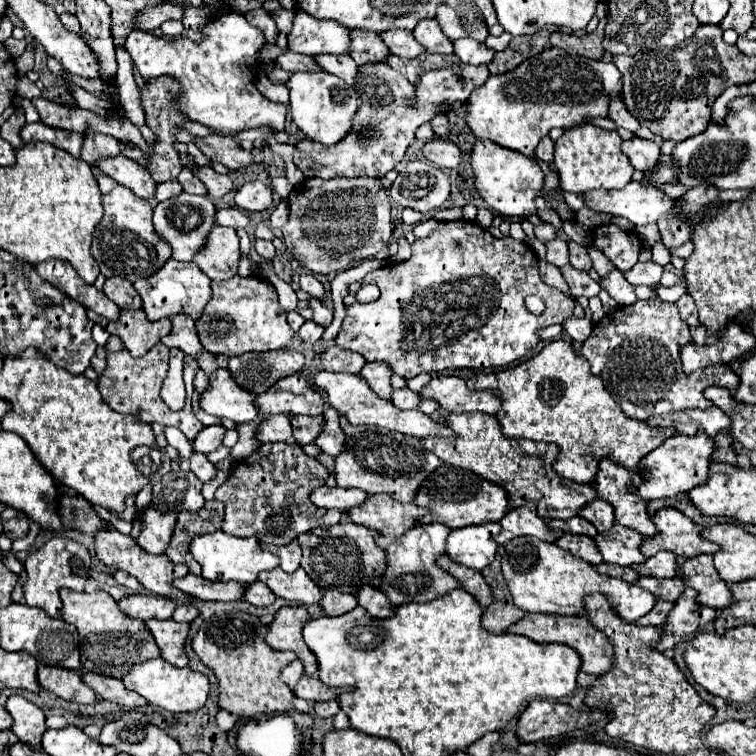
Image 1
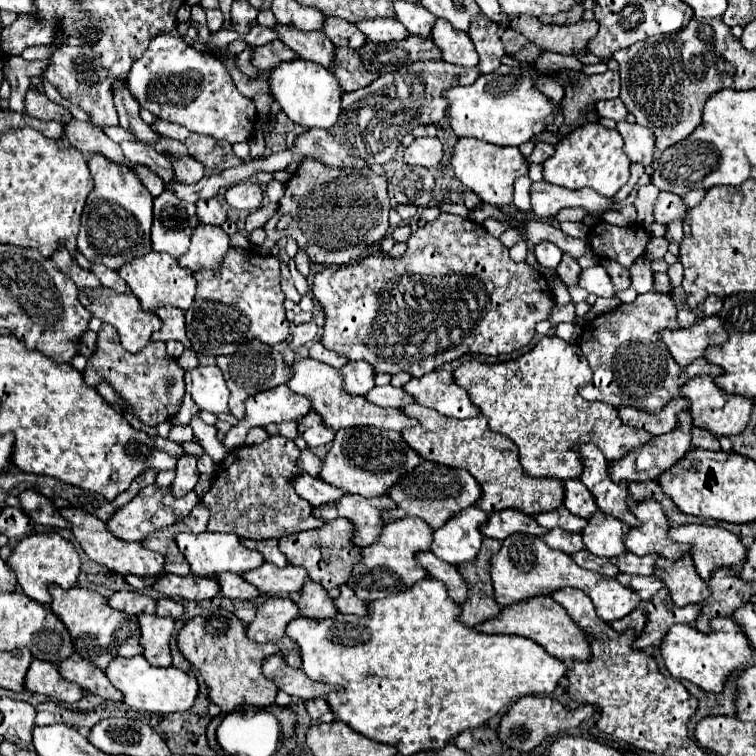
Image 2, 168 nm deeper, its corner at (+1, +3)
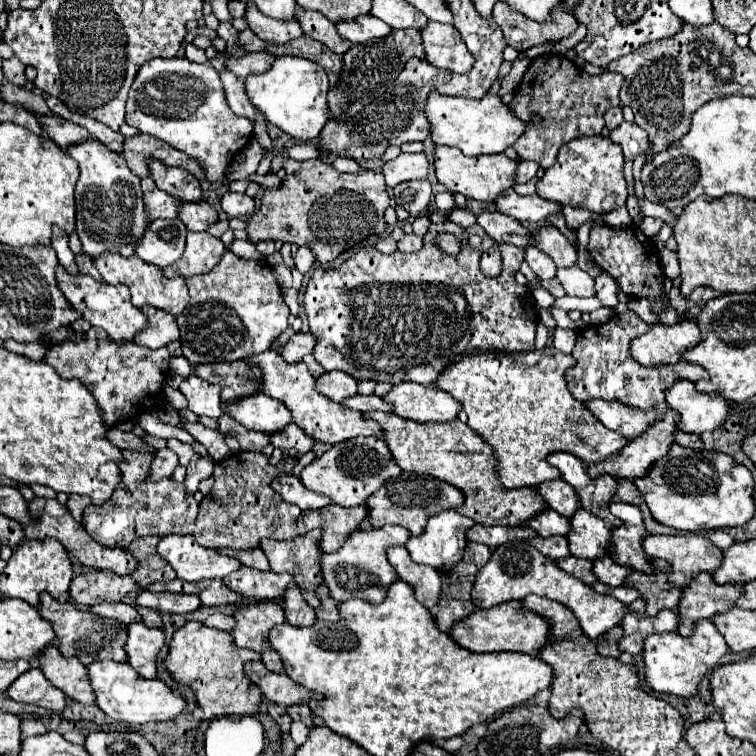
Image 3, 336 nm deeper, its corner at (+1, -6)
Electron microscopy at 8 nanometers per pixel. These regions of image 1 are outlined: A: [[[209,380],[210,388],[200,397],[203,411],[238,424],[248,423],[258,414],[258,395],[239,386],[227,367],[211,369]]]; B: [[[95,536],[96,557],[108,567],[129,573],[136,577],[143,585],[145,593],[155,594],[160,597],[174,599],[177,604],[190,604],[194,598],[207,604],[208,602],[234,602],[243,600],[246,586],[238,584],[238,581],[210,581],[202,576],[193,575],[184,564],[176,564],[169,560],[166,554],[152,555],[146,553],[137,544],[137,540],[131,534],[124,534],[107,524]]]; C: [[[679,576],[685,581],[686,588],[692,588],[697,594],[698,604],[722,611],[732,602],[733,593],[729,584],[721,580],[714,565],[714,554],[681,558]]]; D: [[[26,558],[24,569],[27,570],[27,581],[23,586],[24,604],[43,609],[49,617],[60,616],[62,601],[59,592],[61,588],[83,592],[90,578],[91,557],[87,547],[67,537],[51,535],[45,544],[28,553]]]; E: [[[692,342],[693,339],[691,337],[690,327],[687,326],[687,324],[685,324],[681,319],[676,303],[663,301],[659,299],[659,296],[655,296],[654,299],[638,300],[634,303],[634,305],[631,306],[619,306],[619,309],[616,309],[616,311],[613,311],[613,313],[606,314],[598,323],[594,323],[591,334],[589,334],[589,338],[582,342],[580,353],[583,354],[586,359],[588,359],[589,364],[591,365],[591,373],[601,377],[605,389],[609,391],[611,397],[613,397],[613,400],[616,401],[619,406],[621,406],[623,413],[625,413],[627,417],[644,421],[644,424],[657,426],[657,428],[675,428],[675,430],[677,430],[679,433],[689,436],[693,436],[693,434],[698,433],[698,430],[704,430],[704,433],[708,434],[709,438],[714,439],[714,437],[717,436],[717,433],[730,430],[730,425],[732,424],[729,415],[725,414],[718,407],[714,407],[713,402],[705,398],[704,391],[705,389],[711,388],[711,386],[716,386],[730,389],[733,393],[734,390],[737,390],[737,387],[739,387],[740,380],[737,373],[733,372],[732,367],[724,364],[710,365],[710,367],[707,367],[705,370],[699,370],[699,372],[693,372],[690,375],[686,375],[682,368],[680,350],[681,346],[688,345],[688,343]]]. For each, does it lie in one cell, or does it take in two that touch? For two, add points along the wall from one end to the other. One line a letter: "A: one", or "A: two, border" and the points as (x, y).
A: one
B: two, border (189, 573), (178, 577), (173, 583), (193, 598)
C: one
D: one
E: two, border (713, 406), (707, 408), (672, 409), (658, 415), (649, 416), (644, 421)

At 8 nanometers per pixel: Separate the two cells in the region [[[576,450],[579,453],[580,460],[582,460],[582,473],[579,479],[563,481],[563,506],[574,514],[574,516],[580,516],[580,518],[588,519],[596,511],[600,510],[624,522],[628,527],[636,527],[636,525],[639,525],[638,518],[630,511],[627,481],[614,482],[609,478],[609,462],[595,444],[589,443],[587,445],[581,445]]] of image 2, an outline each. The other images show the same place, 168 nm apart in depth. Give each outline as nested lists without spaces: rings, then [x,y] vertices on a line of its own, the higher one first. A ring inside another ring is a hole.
[[[595,444],[581,445],[576,450],[582,460],[579,479],[591,492],[596,507],[628,527],[639,525],[638,518],[630,511],[627,481],[614,482],[609,478],[609,462]]]
[[[568,479],[563,481],[564,500],[563,506],[574,516],[588,519],[599,510],[594,502],[591,492],[582,484],[580,479]]]

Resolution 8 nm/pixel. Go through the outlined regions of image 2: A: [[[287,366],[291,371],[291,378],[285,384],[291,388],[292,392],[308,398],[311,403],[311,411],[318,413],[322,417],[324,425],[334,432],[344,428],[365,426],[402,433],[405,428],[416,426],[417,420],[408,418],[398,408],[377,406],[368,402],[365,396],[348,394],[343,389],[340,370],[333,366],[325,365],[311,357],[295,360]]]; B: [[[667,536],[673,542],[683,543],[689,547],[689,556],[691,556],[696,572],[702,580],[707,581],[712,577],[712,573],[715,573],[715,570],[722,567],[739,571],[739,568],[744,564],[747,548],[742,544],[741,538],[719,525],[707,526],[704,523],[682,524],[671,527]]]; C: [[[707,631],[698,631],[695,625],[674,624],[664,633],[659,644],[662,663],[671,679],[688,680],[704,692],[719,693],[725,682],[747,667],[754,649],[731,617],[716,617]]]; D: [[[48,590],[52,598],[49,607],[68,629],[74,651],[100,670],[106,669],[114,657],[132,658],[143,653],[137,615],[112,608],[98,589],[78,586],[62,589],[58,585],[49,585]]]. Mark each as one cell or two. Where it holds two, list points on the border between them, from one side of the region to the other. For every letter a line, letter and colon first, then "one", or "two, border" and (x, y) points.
A: one
B: one
C: one
D: one

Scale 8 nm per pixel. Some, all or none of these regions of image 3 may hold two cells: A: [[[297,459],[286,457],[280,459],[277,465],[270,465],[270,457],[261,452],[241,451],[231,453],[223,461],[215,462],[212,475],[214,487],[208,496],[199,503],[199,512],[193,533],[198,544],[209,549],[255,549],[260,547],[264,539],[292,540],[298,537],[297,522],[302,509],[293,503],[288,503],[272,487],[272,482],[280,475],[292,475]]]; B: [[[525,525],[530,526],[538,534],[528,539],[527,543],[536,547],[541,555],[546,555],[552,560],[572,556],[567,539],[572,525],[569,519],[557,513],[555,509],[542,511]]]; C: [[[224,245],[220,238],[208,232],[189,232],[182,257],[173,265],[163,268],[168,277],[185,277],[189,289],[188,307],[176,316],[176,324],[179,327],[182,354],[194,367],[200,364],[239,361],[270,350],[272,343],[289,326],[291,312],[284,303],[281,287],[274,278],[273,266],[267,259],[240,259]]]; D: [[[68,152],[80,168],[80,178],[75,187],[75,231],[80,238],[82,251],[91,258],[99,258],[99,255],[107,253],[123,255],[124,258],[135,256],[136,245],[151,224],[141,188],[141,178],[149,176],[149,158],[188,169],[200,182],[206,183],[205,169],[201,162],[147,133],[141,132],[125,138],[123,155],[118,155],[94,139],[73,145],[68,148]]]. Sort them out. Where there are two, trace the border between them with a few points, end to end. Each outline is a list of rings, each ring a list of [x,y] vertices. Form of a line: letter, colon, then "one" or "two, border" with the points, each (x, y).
A: one
B: two, border (537, 536), (546, 537), (556, 534), (566, 536)
C: two, border (227, 248), (209, 271), (185, 278)
D: two, border (123, 155), (127, 166), (140, 178)

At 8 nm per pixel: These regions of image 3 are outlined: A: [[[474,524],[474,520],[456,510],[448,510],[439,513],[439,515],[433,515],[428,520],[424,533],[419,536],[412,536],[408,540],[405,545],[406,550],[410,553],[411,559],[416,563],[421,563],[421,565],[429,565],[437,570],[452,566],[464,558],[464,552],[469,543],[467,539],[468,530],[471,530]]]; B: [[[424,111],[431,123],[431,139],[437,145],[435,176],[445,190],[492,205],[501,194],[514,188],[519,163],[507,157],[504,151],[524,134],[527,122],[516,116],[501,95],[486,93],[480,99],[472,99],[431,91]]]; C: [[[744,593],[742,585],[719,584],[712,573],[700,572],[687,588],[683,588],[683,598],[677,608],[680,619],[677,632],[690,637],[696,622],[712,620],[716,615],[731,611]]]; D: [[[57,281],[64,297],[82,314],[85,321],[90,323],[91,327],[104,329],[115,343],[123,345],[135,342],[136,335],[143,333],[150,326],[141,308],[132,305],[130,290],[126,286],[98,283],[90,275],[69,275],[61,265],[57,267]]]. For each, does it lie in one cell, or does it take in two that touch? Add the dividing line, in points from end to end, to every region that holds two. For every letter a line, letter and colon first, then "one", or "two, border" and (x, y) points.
A: one
B: two, border (437, 146), (455, 146), (467, 155), (503, 152)
C: one
D: one

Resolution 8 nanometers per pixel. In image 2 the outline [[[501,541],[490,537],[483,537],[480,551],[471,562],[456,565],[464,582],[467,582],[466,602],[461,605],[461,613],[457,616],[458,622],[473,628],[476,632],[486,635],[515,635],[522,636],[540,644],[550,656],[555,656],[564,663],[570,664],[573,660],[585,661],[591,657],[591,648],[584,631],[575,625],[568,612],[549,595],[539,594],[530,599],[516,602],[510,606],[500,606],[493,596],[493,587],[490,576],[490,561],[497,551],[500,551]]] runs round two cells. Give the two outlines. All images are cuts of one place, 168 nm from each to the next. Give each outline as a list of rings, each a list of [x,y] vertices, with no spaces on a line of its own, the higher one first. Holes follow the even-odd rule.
[[[483,537],[480,551],[471,562],[456,565],[464,582],[467,582],[466,602],[461,605],[458,622],[473,628],[500,613],[503,606],[496,602],[490,576],[490,561],[500,551],[501,541]]]
[[[539,594],[503,607],[496,616],[476,624],[473,629],[486,635],[515,635],[528,638],[540,644],[550,656],[555,656],[567,664],[573,660],[585,661],[591,657],[591,648],[584,631],[575,625],[572,618],[569,618],[568,612],[549,595]]]

